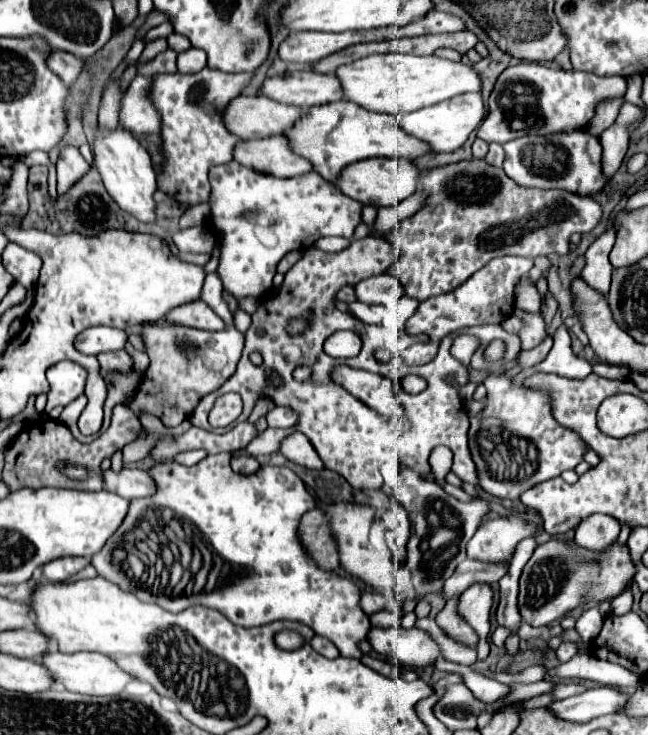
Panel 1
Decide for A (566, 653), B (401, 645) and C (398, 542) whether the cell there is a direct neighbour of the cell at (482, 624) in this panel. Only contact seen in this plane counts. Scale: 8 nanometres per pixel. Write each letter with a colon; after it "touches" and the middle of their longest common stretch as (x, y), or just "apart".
A: apart
B: apart
C: apart

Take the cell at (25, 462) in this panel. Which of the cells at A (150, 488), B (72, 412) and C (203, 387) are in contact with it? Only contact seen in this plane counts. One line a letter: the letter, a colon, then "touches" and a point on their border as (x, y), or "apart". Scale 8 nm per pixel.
A: touches (102, 479)
B: touches (74, 436)
C: touches (132, 409)

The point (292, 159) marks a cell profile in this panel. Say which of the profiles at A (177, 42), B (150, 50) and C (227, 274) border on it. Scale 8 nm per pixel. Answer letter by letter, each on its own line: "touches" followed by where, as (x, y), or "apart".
A: apart
B: apart
C: touches (270, 173)

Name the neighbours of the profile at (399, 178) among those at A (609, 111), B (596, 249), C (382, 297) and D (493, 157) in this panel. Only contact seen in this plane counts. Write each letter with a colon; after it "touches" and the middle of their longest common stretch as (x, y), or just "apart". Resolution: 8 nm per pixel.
A: apart
B: apart
C: apart
D: apart

